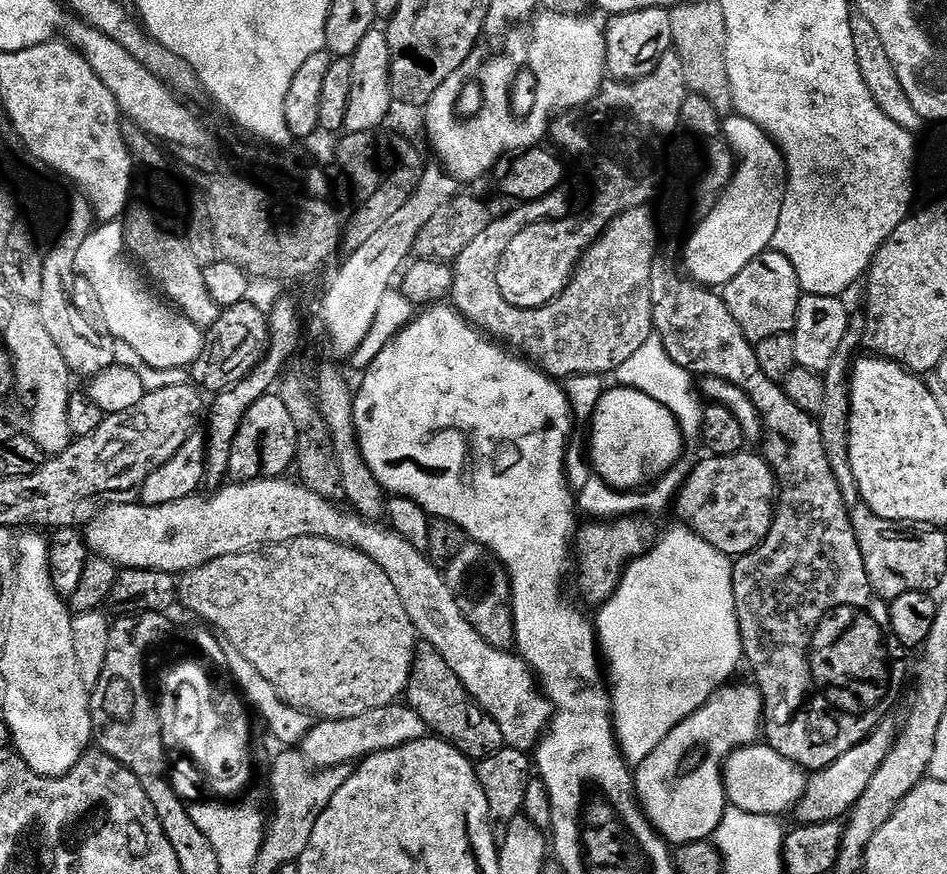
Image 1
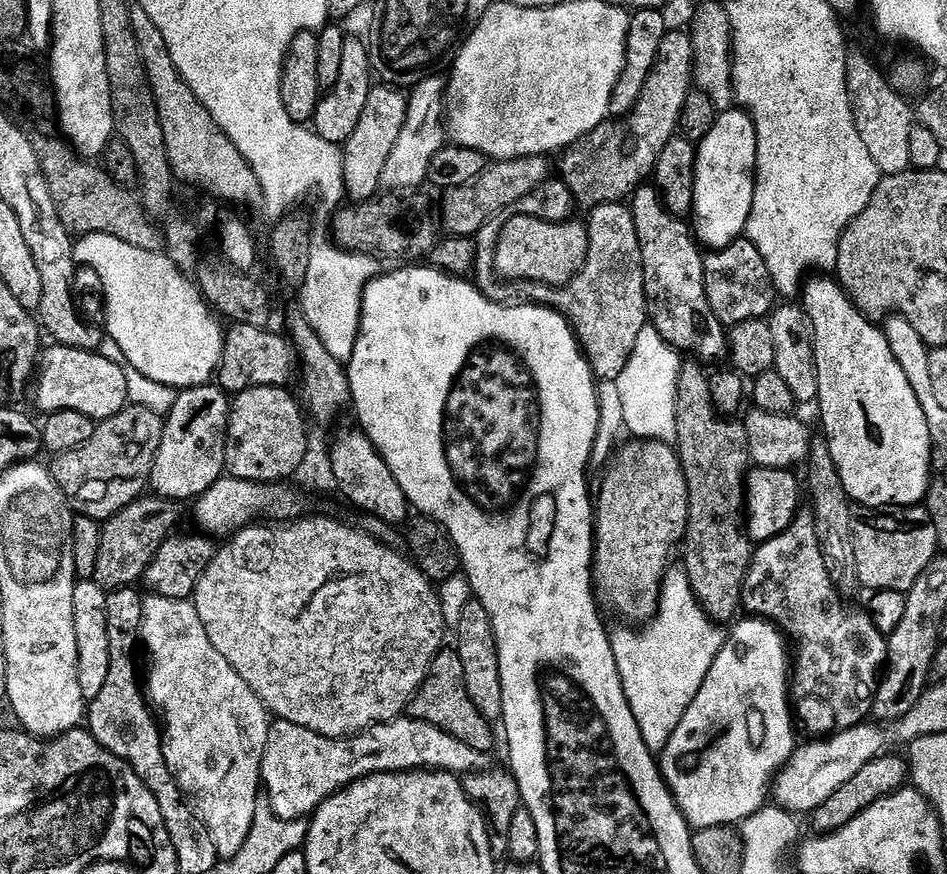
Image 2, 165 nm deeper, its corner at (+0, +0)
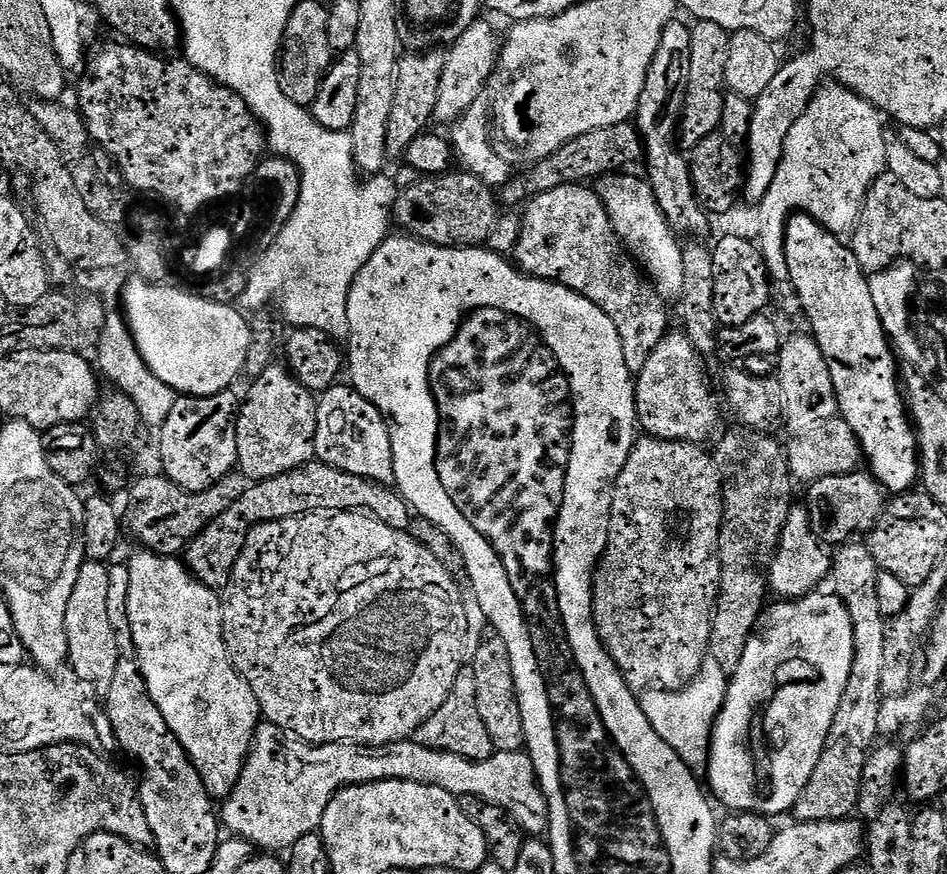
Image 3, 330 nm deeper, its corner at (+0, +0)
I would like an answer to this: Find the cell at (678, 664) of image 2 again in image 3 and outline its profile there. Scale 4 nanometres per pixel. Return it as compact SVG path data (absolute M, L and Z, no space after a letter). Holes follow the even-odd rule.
M721 672L714 674L708 680L697 678L683 688L676 689L673 692L649 689L640 698L641 708L649 714L655 714L655 712L692 712L692 720L687 720L684 716L678 717L676 721L659 721L657 719L654 727L660 733L660 737L693 770L699 770L699 768L703 769L705 767L712 742L712 727L716 725L716 715L719 714L724 704L725 694L727 692L727 675Z

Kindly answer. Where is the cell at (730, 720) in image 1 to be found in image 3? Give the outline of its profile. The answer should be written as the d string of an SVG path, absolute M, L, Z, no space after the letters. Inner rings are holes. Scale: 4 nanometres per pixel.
M817 590L810 596L802 596L799 600L786 600L776 602L763 613L763 623L753 632L752 637L746 642L746 650L742 654L742 662L738 662L738 670L731 673L727 681L727 692L724 704L718 715L716 725L712 727L712 742L708 759L706 761L706 773L708 772L707 787L712 787L711 795L721 800L728 807L729 813L733 812L757 812L760 816L777 818L783 812L791 813L798 802L799 795L810 780L814 768L822 755L823 746L826 745L826 736L830 731L834 714L837 713L838 704L841 701L842 692L846 689L846 682L851 672L852 654L854 650L854 632L851 628L851 620L843 602L835 594L823 596L823 591Z

